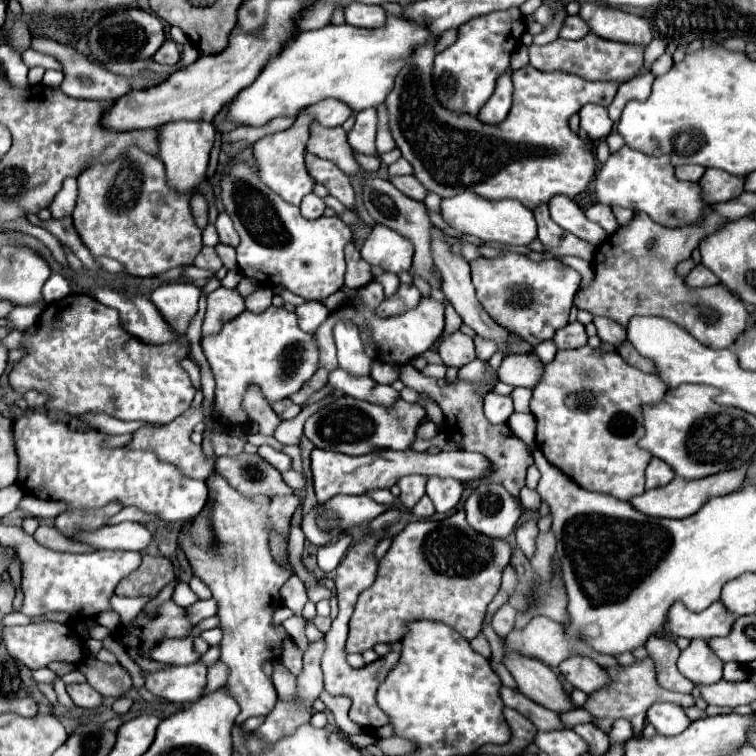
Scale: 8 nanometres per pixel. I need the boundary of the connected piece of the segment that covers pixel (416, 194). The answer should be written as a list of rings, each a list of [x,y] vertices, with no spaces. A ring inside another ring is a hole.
[[[396,176],[396,178],[390,178],[390,182],[392,182],[400,192],[404,192],[406,196],[410,196],[410,198],[414,198],[414,200],[420,200],[420,202],[424,202],[424,198],[426,198],[426,194],[428,194],[428,190],[426,190],[414,176]]]

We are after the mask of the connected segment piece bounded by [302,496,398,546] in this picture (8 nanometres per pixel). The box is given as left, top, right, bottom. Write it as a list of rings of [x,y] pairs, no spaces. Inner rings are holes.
[[[334,496],[328,500],[328,504],[312,508],[302,518],[302,530],[314,546],[322,546],[332,538],[338,538],[344,530],[360,522],[370,522],[390,508],[398,506],[376,504],[368,496]]]

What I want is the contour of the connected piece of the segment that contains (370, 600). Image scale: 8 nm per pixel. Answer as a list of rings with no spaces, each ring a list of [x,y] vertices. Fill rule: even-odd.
[[[464,510],[454,512],[452,516],[434,522],[420,520],[408,524],[394,540],[386,556],[378,564],[376,580],[370,588],[362,590],[350,618],[350,630],[346,640],[346,654],[370,650],[378,642],[398,642],[404,636],[404,622],[414,618],[430,618],[440,620],[454,628],[466,640],[472,640],[480,632],[480,624],[486,612],[486,606],[496,596],[502,572],[508,566],[512,556],[512,548],[506,538],[490,538],[482,532],[476,532],[464,518]]]

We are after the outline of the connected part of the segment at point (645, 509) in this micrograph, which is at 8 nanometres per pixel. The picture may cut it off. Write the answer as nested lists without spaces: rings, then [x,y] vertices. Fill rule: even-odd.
[[[744,468],[732,470],[732,472],[720,472],[716,476],[708,476],[704,480],[680,480],[680,476],[676,476],[670,484],[666,484],[664,488],[654,488],[654,490],[646,490],[640,496],[634,496],[632,500],[628,500],[638,512],[652,516],[652,518],[688,518],[692,514],[696,514],[710,498],[716,496],[726,496],[734,490],[740,488],[740,484],[744,482]]]

